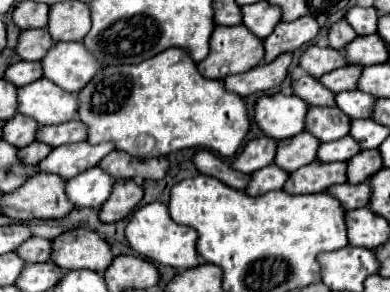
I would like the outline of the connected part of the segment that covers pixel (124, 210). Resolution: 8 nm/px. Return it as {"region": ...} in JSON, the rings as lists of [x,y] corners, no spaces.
{"region":[[[115,180],[109,200],[105,200],[105,204],[99,210],[99,220],[111,224],[127,218],[141,198],[143,188],[139,184],[135,184],[133,180]]]}

